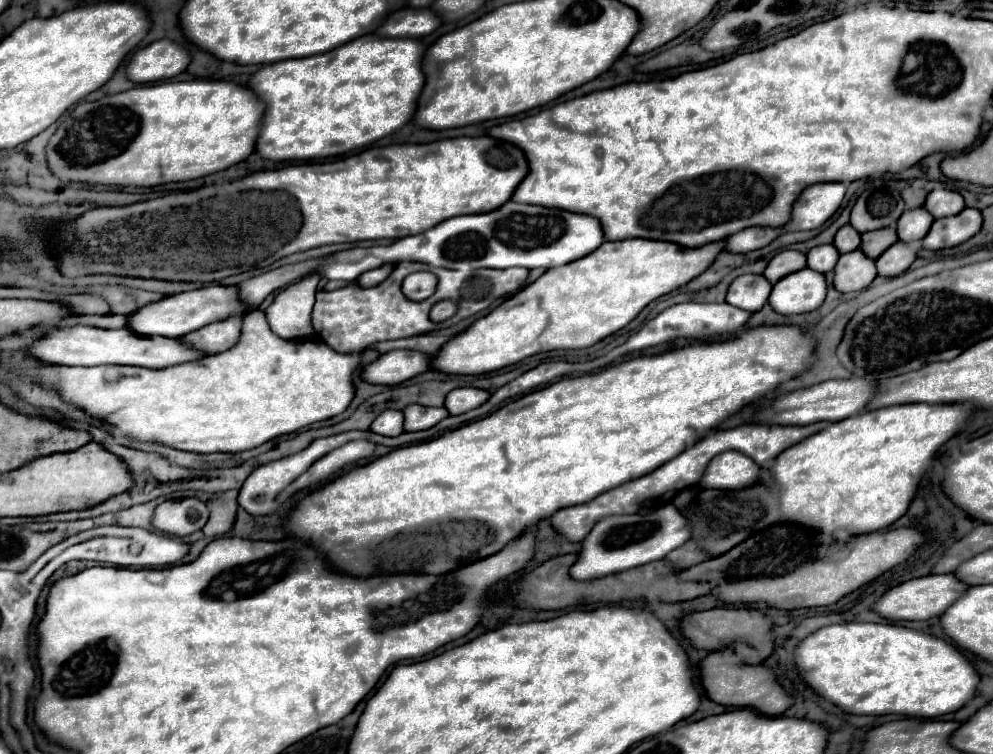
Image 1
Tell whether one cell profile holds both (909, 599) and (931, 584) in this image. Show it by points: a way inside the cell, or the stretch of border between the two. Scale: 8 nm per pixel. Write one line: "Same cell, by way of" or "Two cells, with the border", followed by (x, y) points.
Same cell, by way of (911, 590)

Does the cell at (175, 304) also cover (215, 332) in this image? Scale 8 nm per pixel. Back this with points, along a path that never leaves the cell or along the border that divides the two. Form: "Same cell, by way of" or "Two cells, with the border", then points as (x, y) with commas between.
Two cells, with the border (179, 339), (210, 323), (221, 321), (232, 315), (245, 314)

